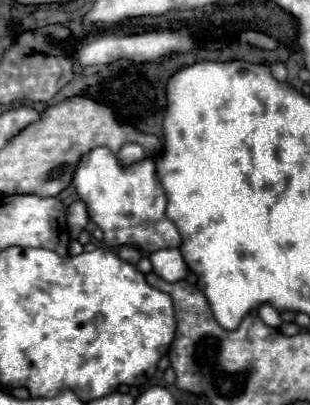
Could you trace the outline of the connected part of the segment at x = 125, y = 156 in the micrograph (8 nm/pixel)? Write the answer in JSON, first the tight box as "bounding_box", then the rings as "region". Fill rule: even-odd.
{"bounding_box":[117,144,145,166],"region":[[[125,144],[125,146],[119,150],[117,158],[119,158],[119,162],[121,162],[123,166],[129,166],[129,164],[133,164],[133,162],[143,160],[143,158],[145,158],[145,152],[143,152],[143,148],[141,148],[139,144]]]}

